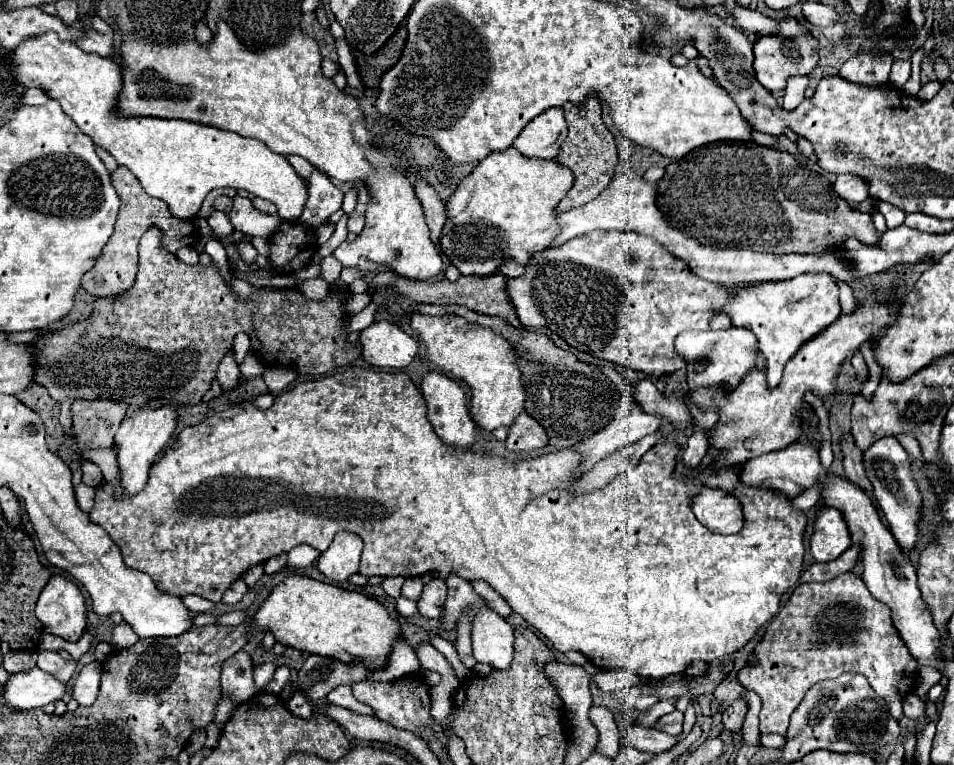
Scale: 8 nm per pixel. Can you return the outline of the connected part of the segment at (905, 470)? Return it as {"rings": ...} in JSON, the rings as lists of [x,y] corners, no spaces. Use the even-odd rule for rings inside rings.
{"rings":[[[883,436],[873,446],[869,446],[869,450],[863,452],[863,466],[865,466],[867,478],[871,480],[875,488],[875,498],[877,502],[881,502],[881,510],[885,512],[885,518],[889,520],[889,528],[893,536],[897,536],[899,546],[907,554],[915,546],[917,536],[919,536],[917,518],[919,518],[919,506],[921,506],[921,496],[911,476],[909,454],[905,452],[905,448],[899,444],[897,438]]]}

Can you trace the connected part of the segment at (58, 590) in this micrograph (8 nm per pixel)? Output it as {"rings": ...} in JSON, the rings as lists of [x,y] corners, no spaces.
{"rings":[[[53,574],[43,588],[37,606],[43,630],[63,640],[77,642],[87,628],[87,606],[81,590],[61,574]]]}

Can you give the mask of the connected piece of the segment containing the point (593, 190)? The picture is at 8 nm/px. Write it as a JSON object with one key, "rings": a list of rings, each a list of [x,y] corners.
{"rings":[[[591,94],[581,104],[565,102],[563,112],[565,112],[565,120],[569,126],[569,136],[561,144],[561,150],[559,150],[561,154],[557,154],[555,160],[557,160],[557,164],[561,164],[573,172],[575,182],[573,182],[571,190],[565,194],[565,198],[557,204],[557,208],[555,208],[557,214],[579,208],[585,202],[591,202],[593,198],[597,198],[611,182],[611,176],[617,166],[617,146],[615,146],[613,134],[601,120],[601,102],[597,100],[597,96]]]}

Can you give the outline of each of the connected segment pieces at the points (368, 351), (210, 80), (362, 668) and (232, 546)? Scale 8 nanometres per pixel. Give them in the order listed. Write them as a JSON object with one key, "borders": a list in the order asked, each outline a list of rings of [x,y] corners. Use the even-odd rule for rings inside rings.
{"borders":[[[[375,322],[359,336],[365,362],[379,368],[405,368],[417,354],[417,340],[391,322]]],[[[221,22],[213,42],[199,46],[197,42],[181,40],[177,46],[157,46],[141,42],[141,38],[125,38],[121,46],[123,58],[123,92],[119,98],[119,110],[125,116],[159,116],[159,118],[181,118],[211,124],[221,130],[231,130],[247,138],[265,142],[277,154],[299,154],[339,182],[359,180],[365,182],[373,194],[367,208],[367,220],[363,232],[353,242],[342,243],[335,248],[333,256],[344,267],[356,267],[359,258],[369,258],[379,264],[387,264],[395,274],[411,280],[433,280],[441,274],[439,248],[431,240],[429,226],[423,218],[421,202],[405,176],[405,166],[413,166],[403,154],[391,150],[377,150],[371,146],[371,136],[365,130],[363,112],[353,96],[339,92],[333,80],[321,74],[321,56],[313,38],[295,30],[289,42],[257,54],[253,48],[245,48],[237,36]]],[[[309,656],[299,670],[299,688],[309,700],[327,698],[327,694],[343,684],[357,684],[371,676],[363,662],[343,664],[327,656]]],[[[353,366],[345,372],[337,372],[329,378],[319,378],[311,382],[301,382],[293,390],[283,390],[275,396],[275,402],[269,410],[259,410],[253,404],[241,404],[227,408],[207,420],[203,420],[197,426],[185,428],[179,438],[167,448],[163,458],[159,458],[153,464],[153,470],[149,470],[149,482],[147,486],[133,498],[113,498],[113,488],[109,484],[97,488],[95,506],[91,510],[93,522],[103,526],[111,540],[119,546],[123,560],[129,568],[141,570],[149,574],[157,586],[159,592],[171,594],[171,596],[185,596],[185,594],[197,594],[205,600],[219,602],[223,592],[253,564],[265,562],[281,552],[289,552],[297,544],[309,544],[319,552],[325,552],[327,546],[333,542],[333,536],[341,530],[353,532],[361,536],[365,548],[361,554],[359,574],[361,576],[423,576],[433,574],[437,578],[447,578],[449,572],[455,572],[457,576],[465,580],[485,580],[489,586],[501,594],[507,604],[523,616],[531,626],[535,626],[543,636],[549,638],[549,642],[559,652],[577,650],[587,660],[597,666],[599,670],[617,670],[625,668],[641,678],[667,678],[671,674],[681,674],[691,666],[693,660],[701,660],[705,664],[711,664],[713,660],[719,660],[731,652],[737,652],[743,648],[759,626],[763,626],[773,614],[779,610],[781,596],[795,588],[799,580],[799,572],[803,570],[803,534],[807,526],[807,518],[801,518],[803,512],[795,512],[789,506],[789,496],[777,494],[773,490],[763,488],[751,488],[737,482],[737,468],[739,466],[725,466],[717,474],[705,468],[695,480],[685,478],[673,478],[675,462],[677,462],[677,444],[655,444],[643,460],[629,472],[619,474],[613,482],[609,482],[605,488],[595,490],[593,494],[587,494],[585,498],[571,498],[569,486],[577,480],[573,478],[573,466],[577,466],[577,458],[569,454],[569,450],[559,450],[547,456],[539,456],[537,460],[525,460],[517,464],[509,464],[505,458],[489,456],[489,454],[475,454],[473,450],[459,452],[449,446],[445,446],[437,434],[433,432],[429,420],[427,420],[427,408],[425,400],[421,396],[421,390],[411,382],[411,378],[405,372],[385,372],[385,370],[367,370]],[[705,484],[709,488],[725,488],[729,492],[737,492],[737,498],[743,504],[743,528],[733,536],[721,536],[709,532],[691,512],[691,496],[697,492],[695,486]]]]}

